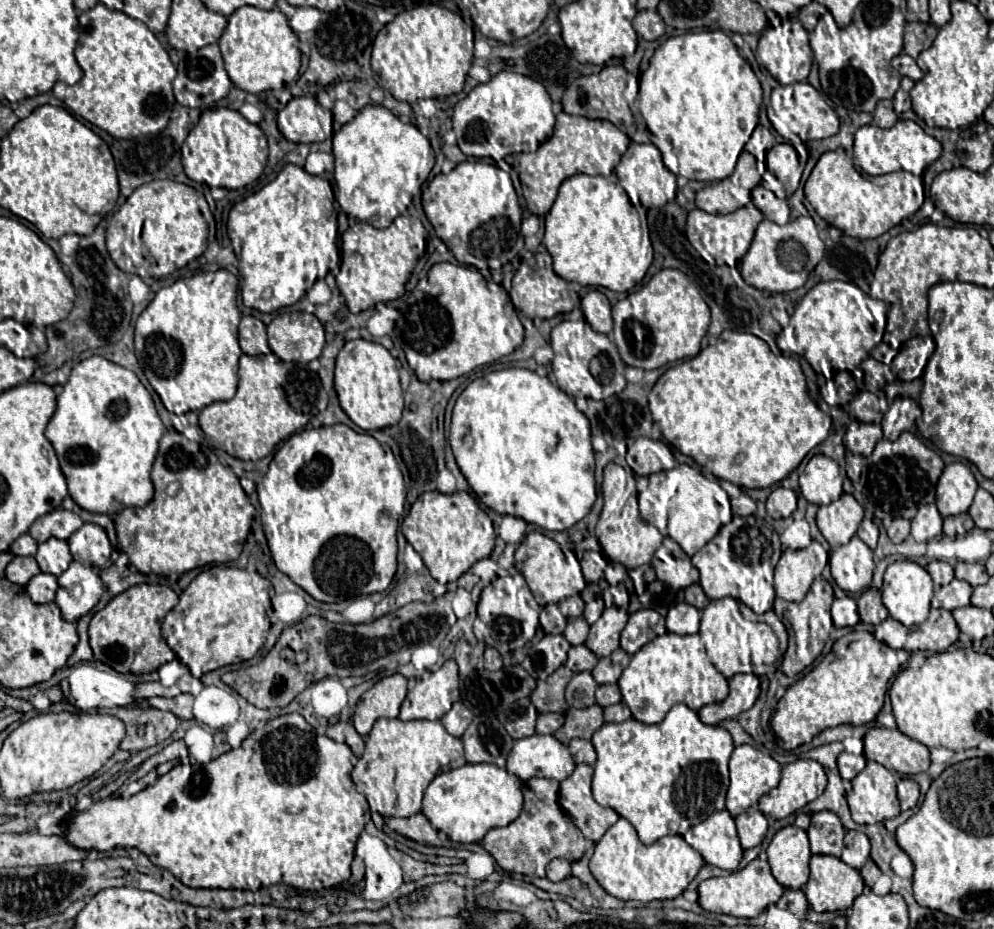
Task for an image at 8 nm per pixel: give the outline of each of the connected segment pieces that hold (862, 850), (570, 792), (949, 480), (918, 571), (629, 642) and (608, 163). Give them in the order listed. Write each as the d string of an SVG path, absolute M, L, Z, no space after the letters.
M846 831L844 837L844 853L842 853L842 861L846 865L850 865L852 869L860 869L866 859L870 857L870 841L864 833L860 831Z
M576 765L574 773L560 781L560 805L574 821L574 825L590 841L600 841L600 837L618 821L618 813L610 807L602 807L592 799L590 791L592 767Z
M950 463L944 467L936 485L936 507L942 517L966 513L972 505L978 483L964 463Z
M896 561L888 565L884 573L884 585L882 585L882 601L890 613L892 619L900 621L906 627L920 625L930 611L930 599L932 599L932 577L924 567L912 561Z
M640 609L630 615L630 621L620 637L620 647L634 655L642 645L664 633L666 633L664 617L658 615L654 609Z
M558 113L556 125L552 137L538 147L538 151L532 153L519 153L514 155L512 165L519 173L524 199L528 203L528 209L544 217L558 193L558 187L564 179L586 173L586 175L602 175L610 177L614 173L614 167L618 165L620 157L628 149L630 139L626 133L622 133L618 127L614 127L610 121L604 119L586 119L578 115Z

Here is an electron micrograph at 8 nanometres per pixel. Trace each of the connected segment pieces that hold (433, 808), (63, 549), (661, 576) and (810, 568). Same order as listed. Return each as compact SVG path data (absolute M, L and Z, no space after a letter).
M466 763L464 767L436 775L436 779L424 791L424 807L422 807L422 813L428 817L432 827L444 831L456 843L478 843L490 829L510 825L520 815L520 811L522 811L520 779L516 779L506 769L500 769L492 763L476 763L476 765Z
M48 539L44 543L38 545L38 553L34 555L40 569L44 573L50 573L50 575L62 575L70 561L72 561L72 555L70 555L70 549L68 549L68 543L62 541L62 539Z
M664 543L656 551L656 555L652 559L652 567L656 569L658 581L662 581L662 583L666 583L666 585L670 585L674 589L684 589L684 587L698 581L696 569L692 573L690 557L686 553L682 557L672 557L668 553L668 549L664 547Z
M813 541L806 549L786 549L774 569L776 597L784 601L800 601L808 587L829 563L829 553Z

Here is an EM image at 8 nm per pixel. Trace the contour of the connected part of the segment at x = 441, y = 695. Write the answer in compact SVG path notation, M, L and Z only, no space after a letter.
M448 659L438 671L416 681L416 685L406 695L398 717L402 721L436 721L450 711L452 703L458 701L459 697L458 665L454 659Z

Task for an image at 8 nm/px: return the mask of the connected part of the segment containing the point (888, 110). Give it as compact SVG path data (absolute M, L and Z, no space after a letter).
M880 101L880 103L876 105L876 111L874 111L874 123L876 123L878 127L882 127L882 129L888 129L888 127L892 127L896 121L898 121L898 115L896 115L894 109L892 109L892 101Z

